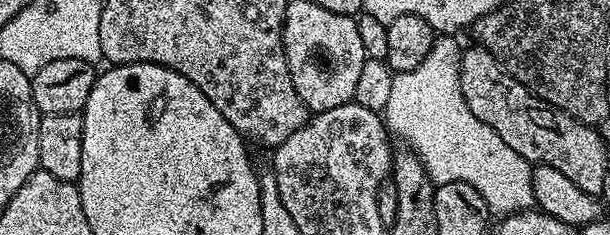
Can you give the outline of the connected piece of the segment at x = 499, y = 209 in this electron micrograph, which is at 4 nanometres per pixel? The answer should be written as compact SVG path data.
M438 35L431 54L415 70L394 75L383 119L394 137L402 136L409 143L406 145L423 162L434 185L467 182L467 186L475 186L497 218L532 209L533 168L529 161L515 154L491 126L475 118L464 100L460 89L462 51L455 37Z

